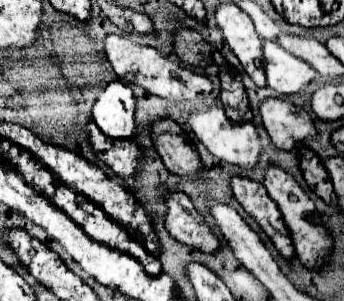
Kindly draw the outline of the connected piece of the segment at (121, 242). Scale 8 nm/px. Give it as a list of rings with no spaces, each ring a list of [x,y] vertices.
[[[70,191],[68,203],[62,203],[64,207],[60,207],[60,209],[64,213],[68,213],[68,217],[72,221],[76,221],[84,229],[84,233],[88,233],[88,237],[92,237],[112,249],[128,253],[130,257],[136,257],[144,265],[144,269],[148,269],[148,273],[160,273],[158,259],[154,255],[150,255],[136,239],[132,239],[122,225],[112,221],[100,207],[92,205],[92,201],[88,201],[88,197],[86,197],[86,203],[82,203],[74,197],[76,195]]]

